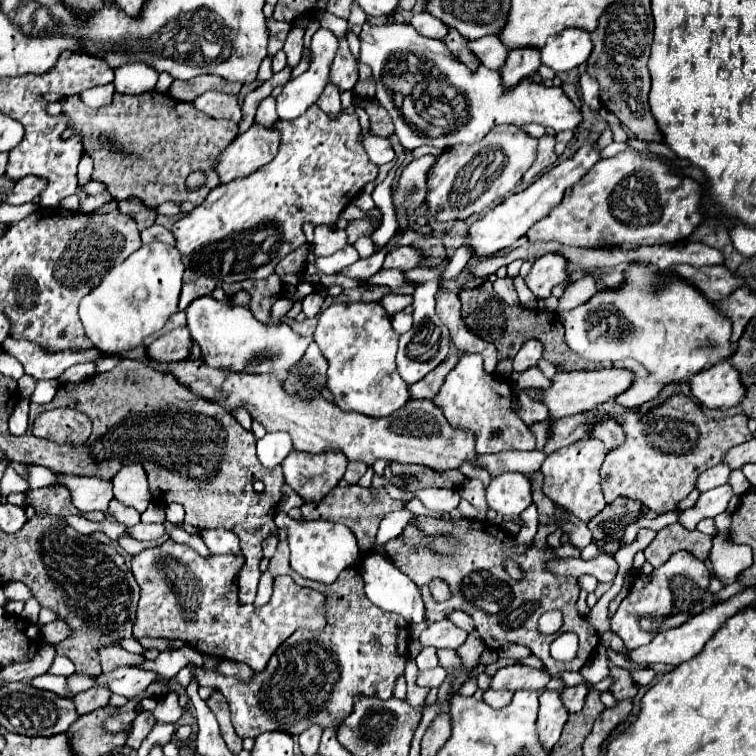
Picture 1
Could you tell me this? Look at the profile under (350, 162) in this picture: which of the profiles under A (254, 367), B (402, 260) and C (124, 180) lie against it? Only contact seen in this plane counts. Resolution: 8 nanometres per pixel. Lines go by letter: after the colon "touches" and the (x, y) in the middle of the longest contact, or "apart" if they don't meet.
A: touches (195, 300)
B: apart
C: touches (207, 196)

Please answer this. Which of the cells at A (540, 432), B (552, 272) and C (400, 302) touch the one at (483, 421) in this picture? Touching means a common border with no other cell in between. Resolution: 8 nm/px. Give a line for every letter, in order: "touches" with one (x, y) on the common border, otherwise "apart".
A: touches (534, 437)
B: apart
C: apart

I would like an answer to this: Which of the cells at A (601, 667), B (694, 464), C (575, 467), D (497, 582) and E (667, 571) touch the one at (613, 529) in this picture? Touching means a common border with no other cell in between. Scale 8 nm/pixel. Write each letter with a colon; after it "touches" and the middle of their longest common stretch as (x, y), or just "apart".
A: apart
B: touches (625, 497)
C: touches (598, 512)
D: apart
E: apart

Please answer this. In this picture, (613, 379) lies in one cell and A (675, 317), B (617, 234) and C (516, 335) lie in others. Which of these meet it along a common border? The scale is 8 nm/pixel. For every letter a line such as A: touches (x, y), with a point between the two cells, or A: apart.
A: touches (625, 390)
B: apart
C: touches (572, 370)

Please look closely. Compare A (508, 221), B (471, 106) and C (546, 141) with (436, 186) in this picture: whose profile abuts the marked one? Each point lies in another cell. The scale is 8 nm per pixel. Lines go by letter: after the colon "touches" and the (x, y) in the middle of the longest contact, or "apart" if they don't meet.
A: touches (502, 199)
B: touches (483, 136)
C: touches (532, 160)

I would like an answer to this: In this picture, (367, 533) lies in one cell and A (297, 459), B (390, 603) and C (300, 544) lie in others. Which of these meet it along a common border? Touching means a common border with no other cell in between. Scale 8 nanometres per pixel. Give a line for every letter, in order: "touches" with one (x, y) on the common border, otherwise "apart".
A: touches (324, 497)
B: touches (369, 553)
C: touches (343, 525)

